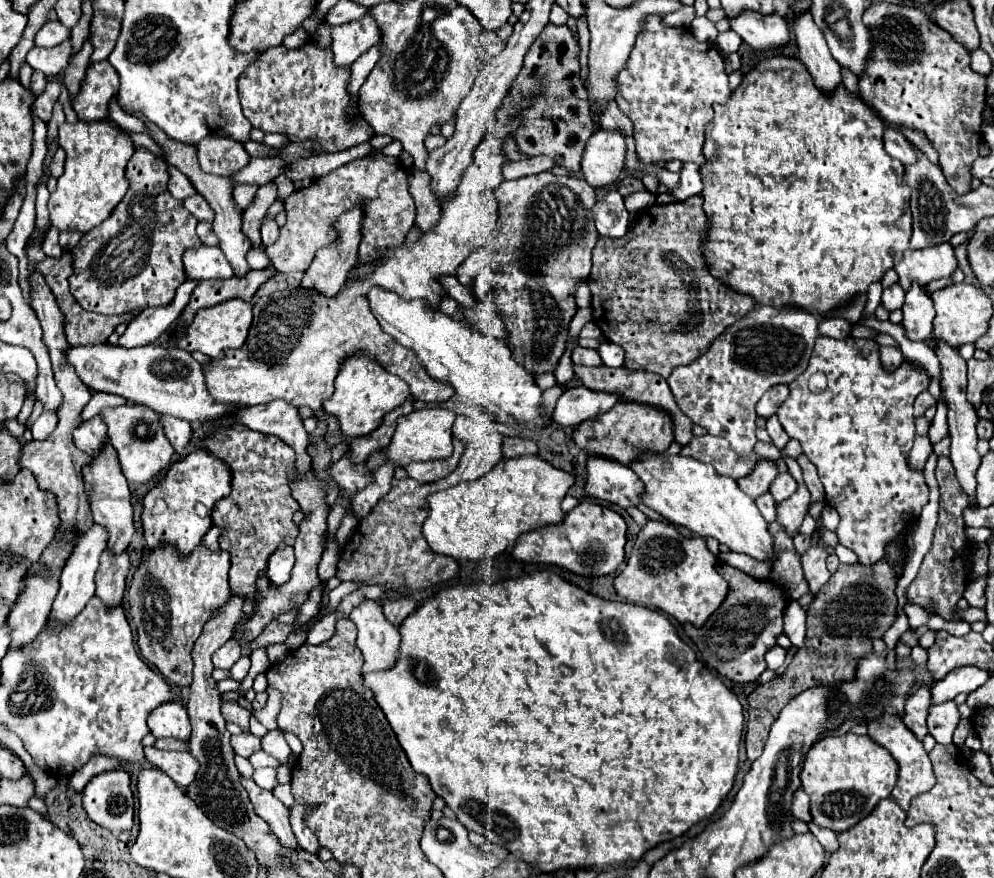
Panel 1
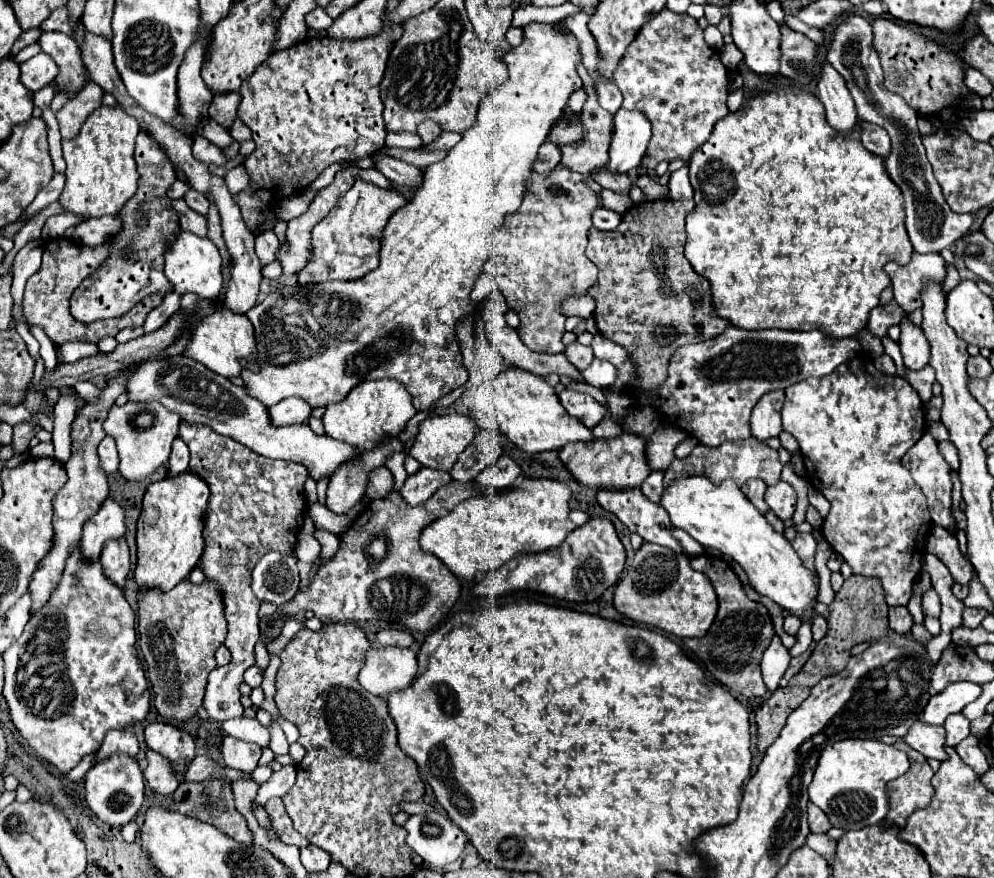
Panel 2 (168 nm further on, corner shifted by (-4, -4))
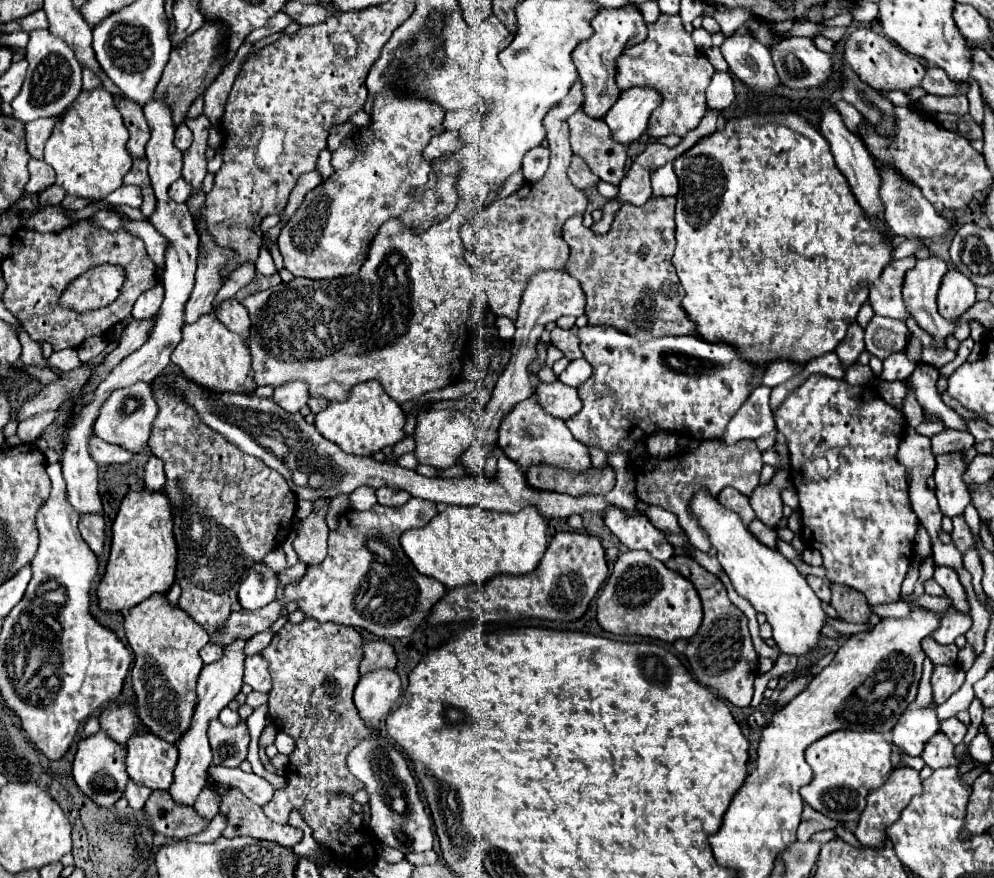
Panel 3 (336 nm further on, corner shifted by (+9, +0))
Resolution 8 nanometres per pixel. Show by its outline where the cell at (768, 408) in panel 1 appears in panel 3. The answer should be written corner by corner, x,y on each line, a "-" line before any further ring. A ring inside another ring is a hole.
756,386
750,394
750,398
740,406
736,416
728,422
728,428
724,432
726,444
736,444
740,440
758,440
764,434
774,432
774,418
770,410
770,388
768,386

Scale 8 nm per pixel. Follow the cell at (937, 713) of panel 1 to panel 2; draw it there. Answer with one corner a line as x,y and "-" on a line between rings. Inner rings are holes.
953,714
945,720
945,730
947,730
947,746
955,748
963,738
971,734
969,730
969,720
963,714

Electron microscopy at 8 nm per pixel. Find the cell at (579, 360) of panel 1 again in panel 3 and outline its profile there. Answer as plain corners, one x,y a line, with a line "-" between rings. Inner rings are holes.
554,328
550,334
552,334
552,346
556,346
568,360
582,358
576,334
572,334
570,330
562,330
562,328

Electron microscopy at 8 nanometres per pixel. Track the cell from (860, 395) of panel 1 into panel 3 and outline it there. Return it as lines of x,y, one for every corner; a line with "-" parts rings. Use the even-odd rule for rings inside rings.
810,374
790,396
774,410
778,432
786,436
790,448
792,482
800,496
802,540
808,548
822,552
824,568
830,582
848,584
860,590
870,606
900,600
900,586
912,560
912,546
918,528
912,510
904,468
896,464
896,448
906,434
904,412
888,404
868,386
852,386
844,378
836,380
826,374
-
816,448
838,448
840,466
828,474
828,460
816,456

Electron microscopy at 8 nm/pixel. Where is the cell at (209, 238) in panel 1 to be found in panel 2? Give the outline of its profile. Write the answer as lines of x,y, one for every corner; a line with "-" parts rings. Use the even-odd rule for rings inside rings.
171,200
171,204
179,216
179,228
181,230
189,230
197,236
205,236
205,230
207,230
207,218
205,216
189,210
185,200

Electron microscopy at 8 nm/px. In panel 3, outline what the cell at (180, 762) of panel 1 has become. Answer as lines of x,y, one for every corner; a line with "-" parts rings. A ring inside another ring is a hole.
212,764
208,768
208,780
238,788
244,796
248,796
252,802
260,806
264,806
272,798
272,792
274,792
274,786
270,782
256,776
254,772
244,772
240,768
226,768
226,766

